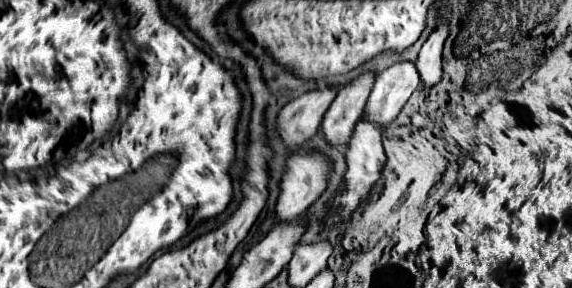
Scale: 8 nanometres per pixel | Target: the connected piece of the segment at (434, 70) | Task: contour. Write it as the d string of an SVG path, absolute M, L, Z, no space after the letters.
M440 23L440 27L428 37L428 41L422 45L418 53L416 71L420 75L420 85L424 89L438 85L442 79L442 45L446 35L448 35L448 25Z

